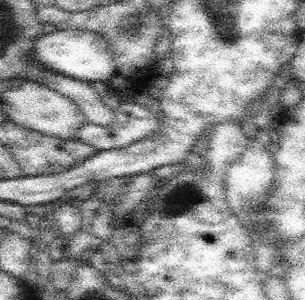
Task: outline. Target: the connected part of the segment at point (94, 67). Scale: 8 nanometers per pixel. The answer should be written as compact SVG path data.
M80 29L56 30L40 36L33 45L33 59L54 73L86 82L108 82L117 72L111 45L99 33Z

